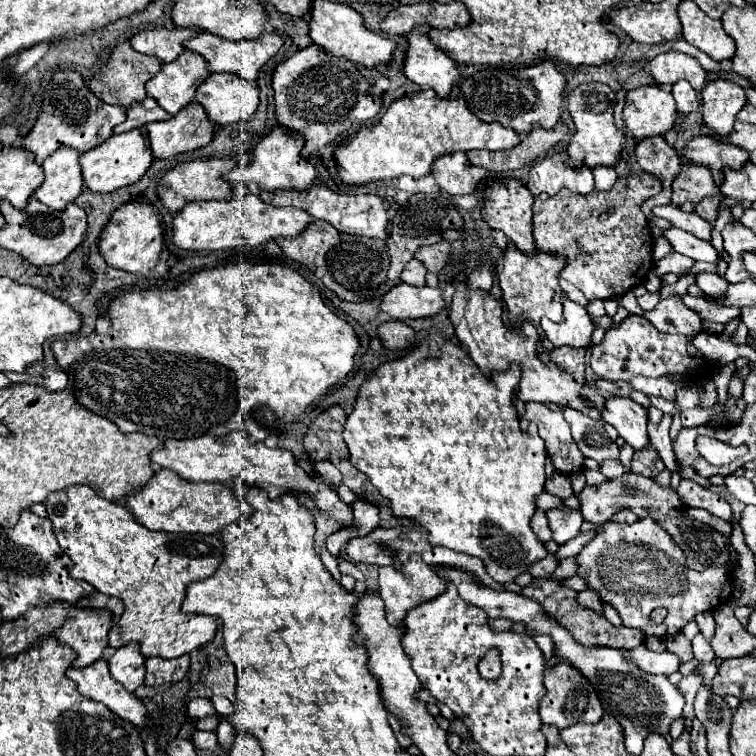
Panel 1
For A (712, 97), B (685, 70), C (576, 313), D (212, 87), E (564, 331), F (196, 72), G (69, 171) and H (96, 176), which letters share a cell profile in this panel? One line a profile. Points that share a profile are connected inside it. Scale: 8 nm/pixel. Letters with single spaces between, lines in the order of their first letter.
A
B
C E
D
F
G
H

